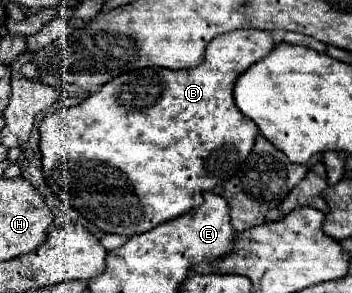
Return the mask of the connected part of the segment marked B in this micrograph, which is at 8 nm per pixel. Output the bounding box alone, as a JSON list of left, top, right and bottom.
[40,30,274,236]

